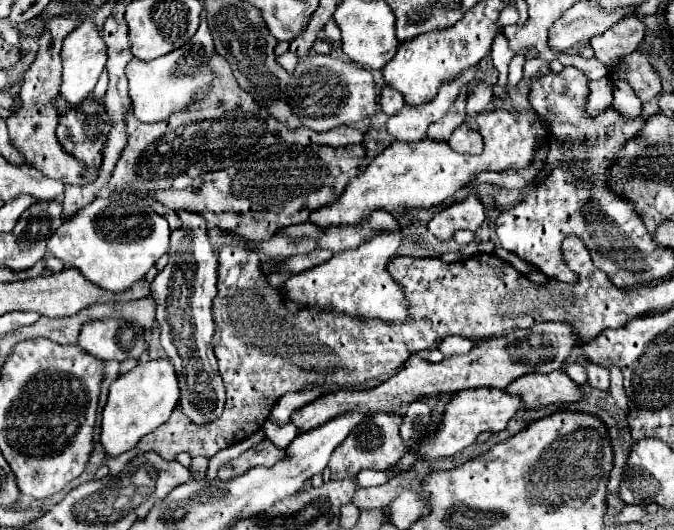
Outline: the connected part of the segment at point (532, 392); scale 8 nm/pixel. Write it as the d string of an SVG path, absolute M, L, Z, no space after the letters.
M561 369L553 373L527 373L515 379L505 391L521 395L523 409L537 409L559 403L575 403L581 399L579 387Z

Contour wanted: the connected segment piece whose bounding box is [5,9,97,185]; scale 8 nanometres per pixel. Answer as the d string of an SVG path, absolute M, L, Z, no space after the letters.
M69 9L67 13L55 15L45 23L45 31L37 37L37 45L39 45L37 57L23 75L23 91L21 91L23 109L15 117L9 117L5 120L11 143L21 153L25 153L27 163L33 165L35 169L39 169L43 175L53 177L53 179L61 179L63 183L69 183L69 185L85 185L97 177L97 171L85 171L83 165L77 163L77 159L67 155L55 137L59 109L53 107L51 101L57 97L59 83L61 83L61 55L59 55L59 51L61 51L63 37L73 27L77 27L77 21L79 21L79 11Z

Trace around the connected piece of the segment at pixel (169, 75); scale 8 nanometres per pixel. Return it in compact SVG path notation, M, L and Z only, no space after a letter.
M201 17L197 33L189 43L185 43L185 47L179 47L177 51L171 51L169 55L153 61L133 59L125 67L125 75L129 79L129 97L133 101L133 115L141 123L157 123L167 121L175 113L189 111L189 105L203 99L211 89L215 73L209 67L209 61L213 55L213 37L205 23L205 17Z

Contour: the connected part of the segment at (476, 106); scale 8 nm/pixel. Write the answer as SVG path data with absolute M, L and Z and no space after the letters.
M477 83L477 87L473 87L467 97L467 117L477 117L483 111L487 111L491 97L493 97L491 87L485 83Z

